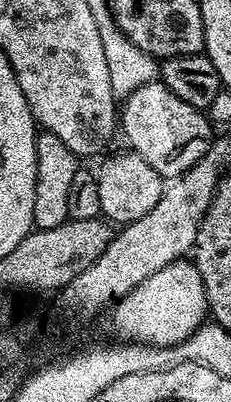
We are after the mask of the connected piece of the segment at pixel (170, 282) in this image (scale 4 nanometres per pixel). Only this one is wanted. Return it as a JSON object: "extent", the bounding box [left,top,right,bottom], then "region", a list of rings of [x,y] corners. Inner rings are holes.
{"extent":[111,258,209,347],"region":[[[185,258],[162,266],[158,274],[150,274],[146,282],[134,286],[123,298],[111,305],[112,328],[121,341],[129,344],[147,344],[154,347],[174,347],[190,338],[209,315],[202,274],[195,263]]]}

